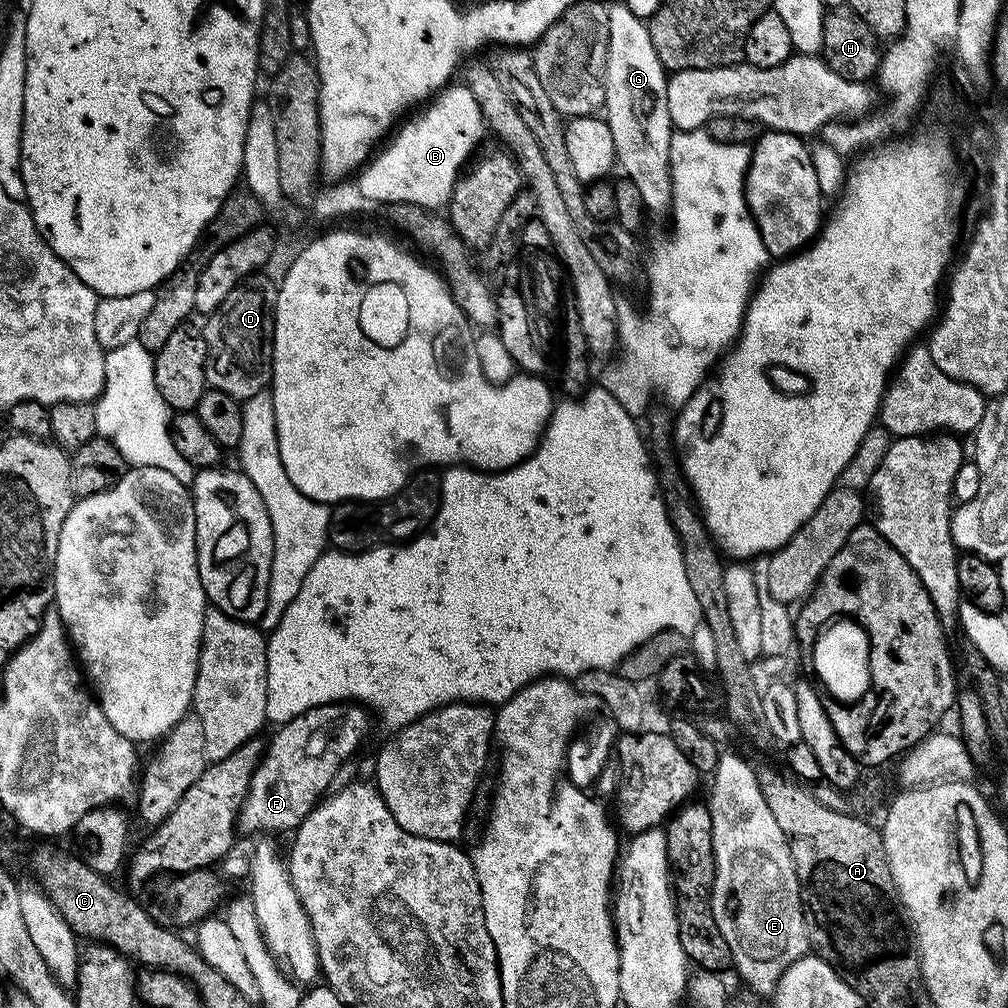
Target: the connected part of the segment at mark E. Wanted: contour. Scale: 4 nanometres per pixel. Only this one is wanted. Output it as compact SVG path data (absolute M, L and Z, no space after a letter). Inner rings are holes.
M728 750L721 751L720 761L716 767L716 771L711 773L712 780L712 797L706 800L708 805L708 813L710 814L710 826L712 827L712 841L714 842L714 862L716 863L716 873L714 874L714 882L712 883L712 891L710 893L710 903L712 913L714 914L714 922L717 930L722 934L722 938L728 947L728 955L731 963L736 964L736 972L753 988L755 995L760 998L771 997L776 990L776 983L782 978L782 974L794 962L798 962L798 958L809 955L810 945L808 942L808 931L806 930L806 922L804 921L804 900L800 896L800 883L798 882L798 870L794 870L794 858L790 854L790 846L786 834L782 834L782 826L778 826L774 814L770 810L770 806L766 804L766 798L760 789L760 778L757 769L752 769L746 761L740 756Z

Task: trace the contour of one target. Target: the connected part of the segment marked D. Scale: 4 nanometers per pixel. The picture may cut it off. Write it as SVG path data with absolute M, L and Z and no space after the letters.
M265 274L248 276L222 302L217 312L211 313L202 324L206 338L206 378L208 387L222 390L235 400L245 402L265 391L272 382L272 339L276 321L278 284Z

